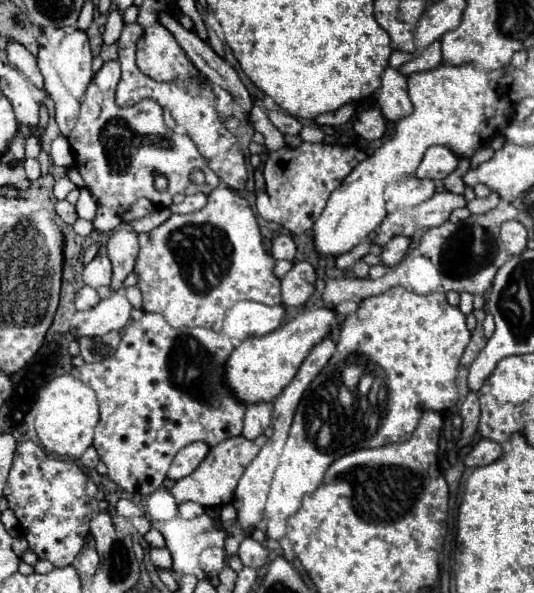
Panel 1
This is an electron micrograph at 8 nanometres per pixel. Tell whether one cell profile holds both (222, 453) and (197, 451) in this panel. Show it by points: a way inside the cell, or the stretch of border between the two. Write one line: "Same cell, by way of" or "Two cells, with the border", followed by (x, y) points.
Two cells, with the border (172, 482), (191, 475), (208, 456), (211, 448)

